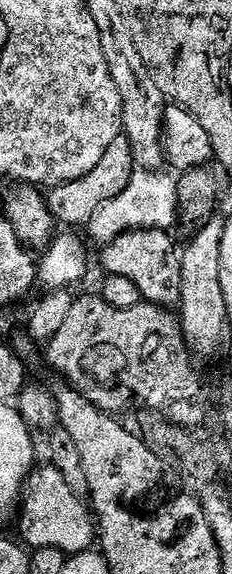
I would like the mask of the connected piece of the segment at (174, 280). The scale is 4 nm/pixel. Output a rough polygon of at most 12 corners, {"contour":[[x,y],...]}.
{"contour":[[168,230],[122,233],[100,249],[108,274],[176,308],[181,257]]}

